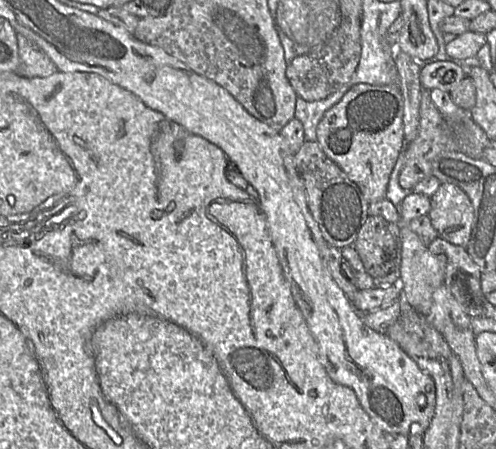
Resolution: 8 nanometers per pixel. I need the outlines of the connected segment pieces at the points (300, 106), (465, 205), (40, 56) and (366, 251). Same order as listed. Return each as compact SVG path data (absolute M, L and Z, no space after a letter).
M344 85L322 100L306 101L297 98L294 118L303 124L305 141L316 140L316 129L325 112L338 103L351 86Z
M441 183L430 197L430 202L431 208L427 216L438 237L465 248L470 240L474 221L474 210L468 195L455 184Z
M17 33L19 67L17 74L23 77L48 77L58 72L56 65L32 41Z
M369 215L361 226L353 247L359 254L365 271L374 279L375 286L389 286L398 282L401 265L400 228L380 216Z

